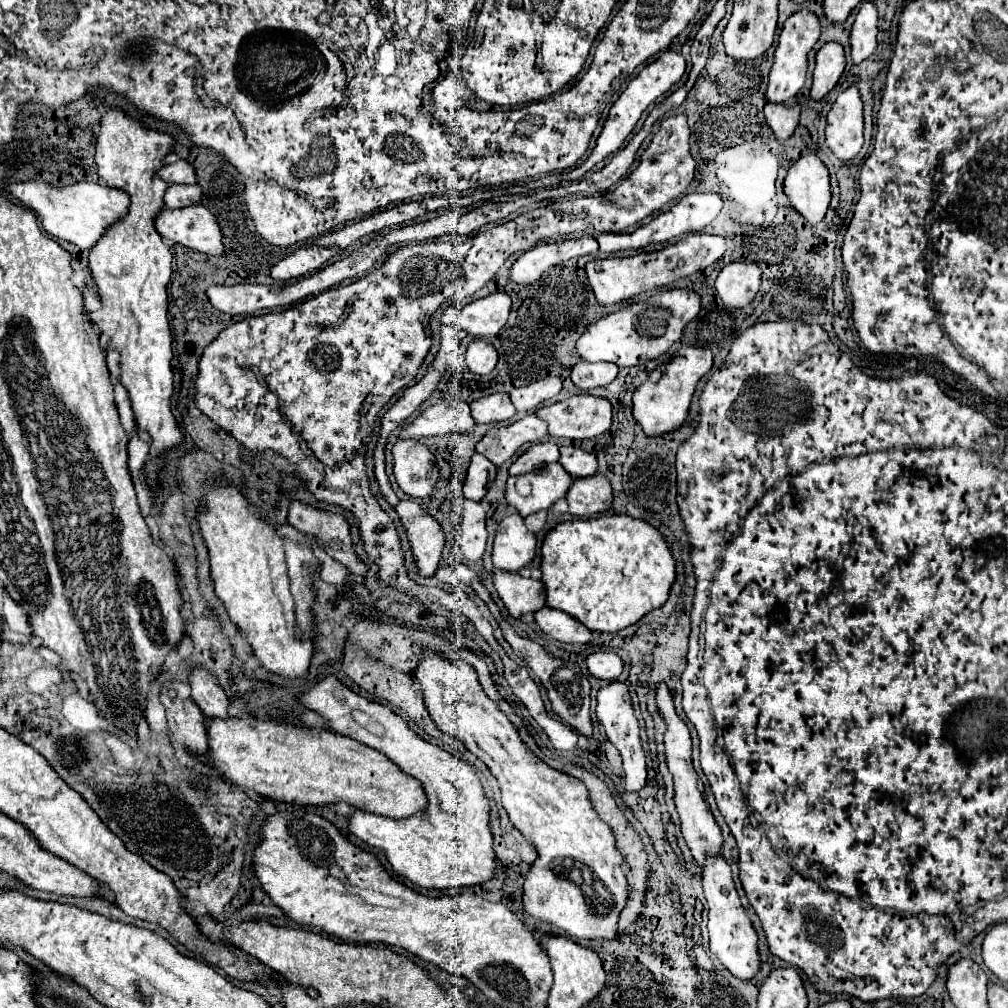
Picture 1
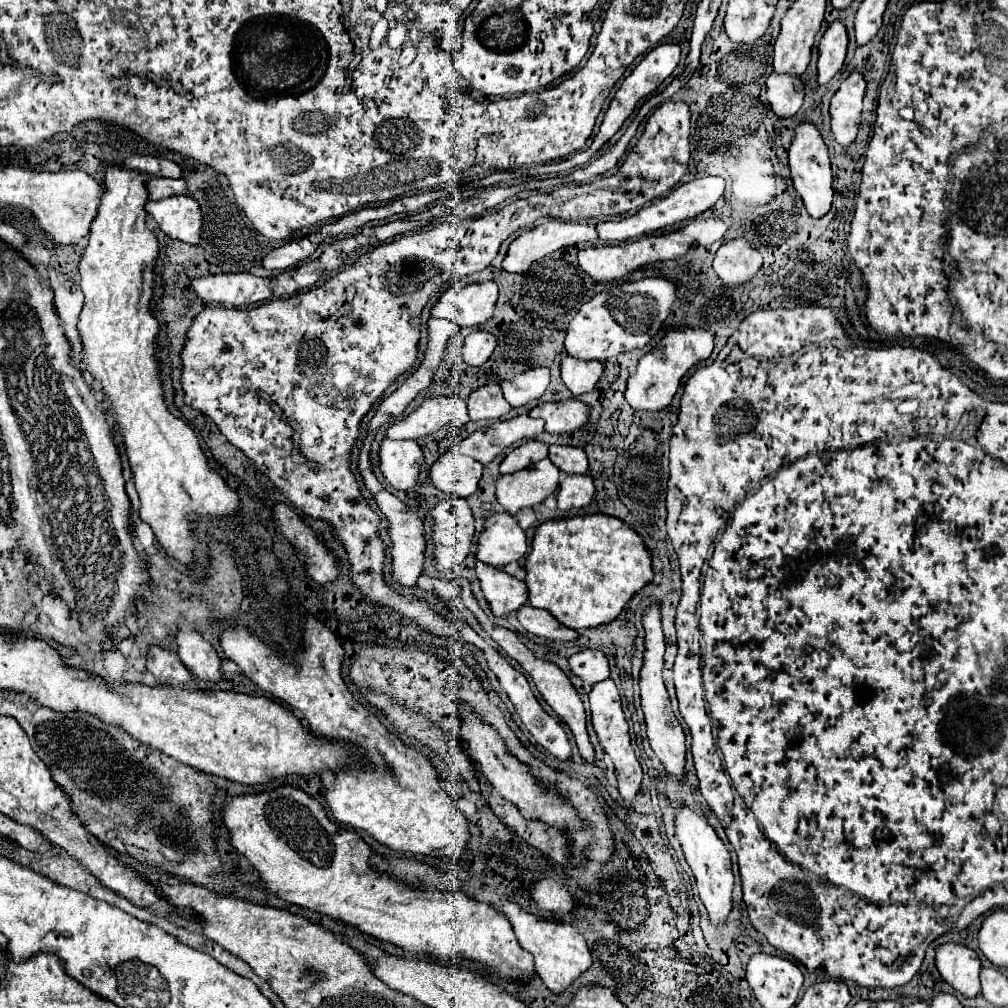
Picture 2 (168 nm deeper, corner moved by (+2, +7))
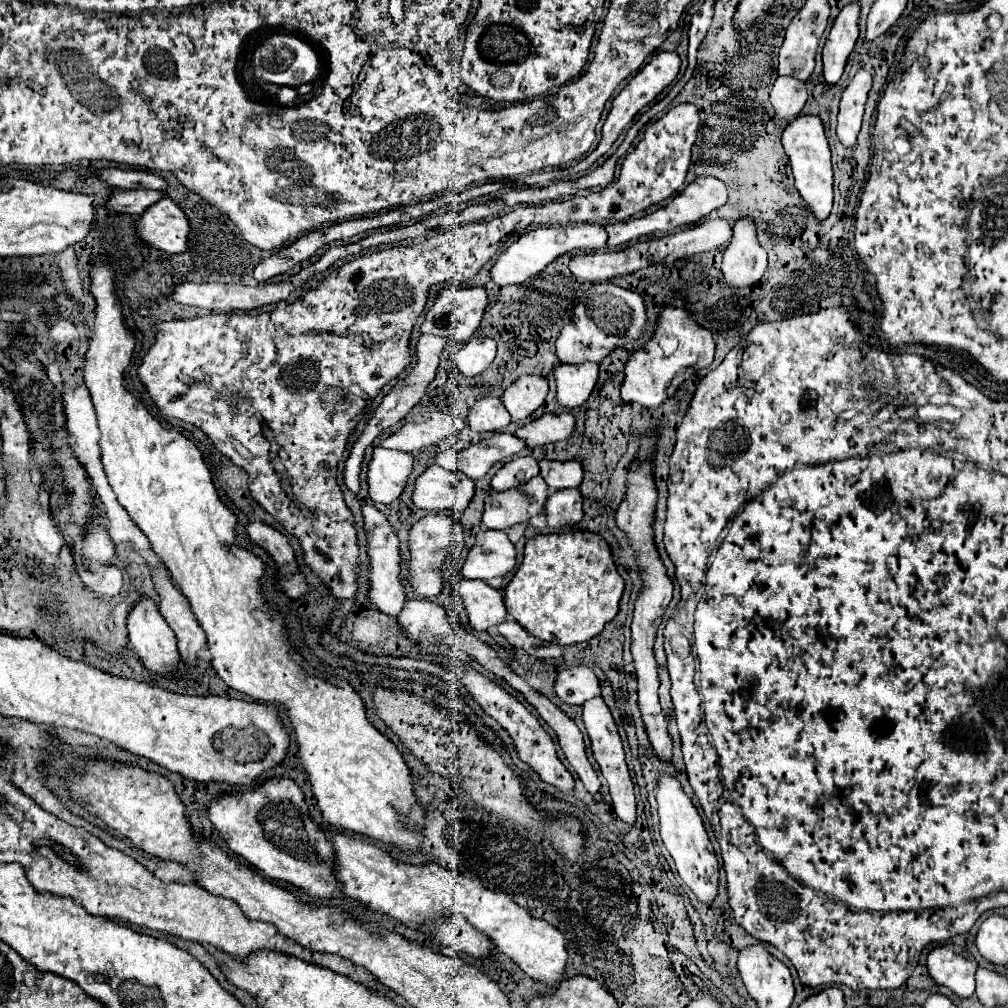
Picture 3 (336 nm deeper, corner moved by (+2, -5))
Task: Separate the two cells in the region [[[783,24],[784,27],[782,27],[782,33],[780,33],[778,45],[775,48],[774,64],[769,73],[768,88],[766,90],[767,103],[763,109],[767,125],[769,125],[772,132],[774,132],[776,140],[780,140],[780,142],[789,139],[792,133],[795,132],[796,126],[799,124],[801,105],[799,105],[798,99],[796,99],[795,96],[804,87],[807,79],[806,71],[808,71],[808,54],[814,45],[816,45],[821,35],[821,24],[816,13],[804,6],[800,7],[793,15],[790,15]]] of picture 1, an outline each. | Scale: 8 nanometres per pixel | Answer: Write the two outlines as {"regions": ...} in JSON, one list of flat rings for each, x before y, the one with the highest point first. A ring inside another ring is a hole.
{"regions":[[[804,6,790,15,783,24,784,27,782,27,782,33,780,33,778,45,775,48,774,64,769,73,766,90,767,101,775,103,795,98,804,87,807,79,806,71,808,71,808,54,821,35,821,24,816,13]],[[792,98,781,103,767,101,763,113,776,140,784,142,795,132,800,120,800,108,798,99]]]}

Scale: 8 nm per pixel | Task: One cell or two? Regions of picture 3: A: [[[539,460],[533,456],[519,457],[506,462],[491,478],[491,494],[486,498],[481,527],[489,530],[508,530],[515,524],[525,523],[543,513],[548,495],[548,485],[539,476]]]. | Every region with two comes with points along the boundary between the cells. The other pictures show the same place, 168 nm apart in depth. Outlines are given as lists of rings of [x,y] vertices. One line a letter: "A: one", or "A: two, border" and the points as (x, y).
A: two, border (538, 476), (535, 475), (521, 485), (510, 489), (502, 491), (492, 490)

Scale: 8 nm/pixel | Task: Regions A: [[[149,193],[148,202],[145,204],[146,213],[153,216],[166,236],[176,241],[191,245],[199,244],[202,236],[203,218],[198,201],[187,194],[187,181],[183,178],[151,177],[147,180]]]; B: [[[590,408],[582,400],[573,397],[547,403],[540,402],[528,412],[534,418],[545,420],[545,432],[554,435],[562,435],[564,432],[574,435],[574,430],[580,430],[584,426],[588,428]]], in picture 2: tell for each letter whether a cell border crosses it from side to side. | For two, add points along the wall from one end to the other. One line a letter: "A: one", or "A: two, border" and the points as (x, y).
A: two, border (186, 193), (170, 195), (156, 200), (149, 199)
B: one

